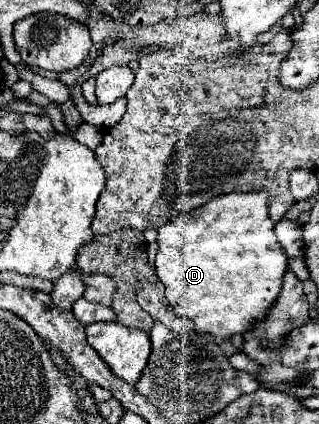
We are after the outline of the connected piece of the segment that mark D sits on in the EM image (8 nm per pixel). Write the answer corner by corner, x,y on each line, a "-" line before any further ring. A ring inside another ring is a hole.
265,192
247,194
227,194
209,200
207,204
167,222
157,230
159,252
155,258
155,270
165,286
165,296
179,316
189,318
195,330
217,336
231,338
233,334
249,332
257,322
267,318
269,308
275,304
283,276
287,272
287,254
273,232
273,220
267,210

